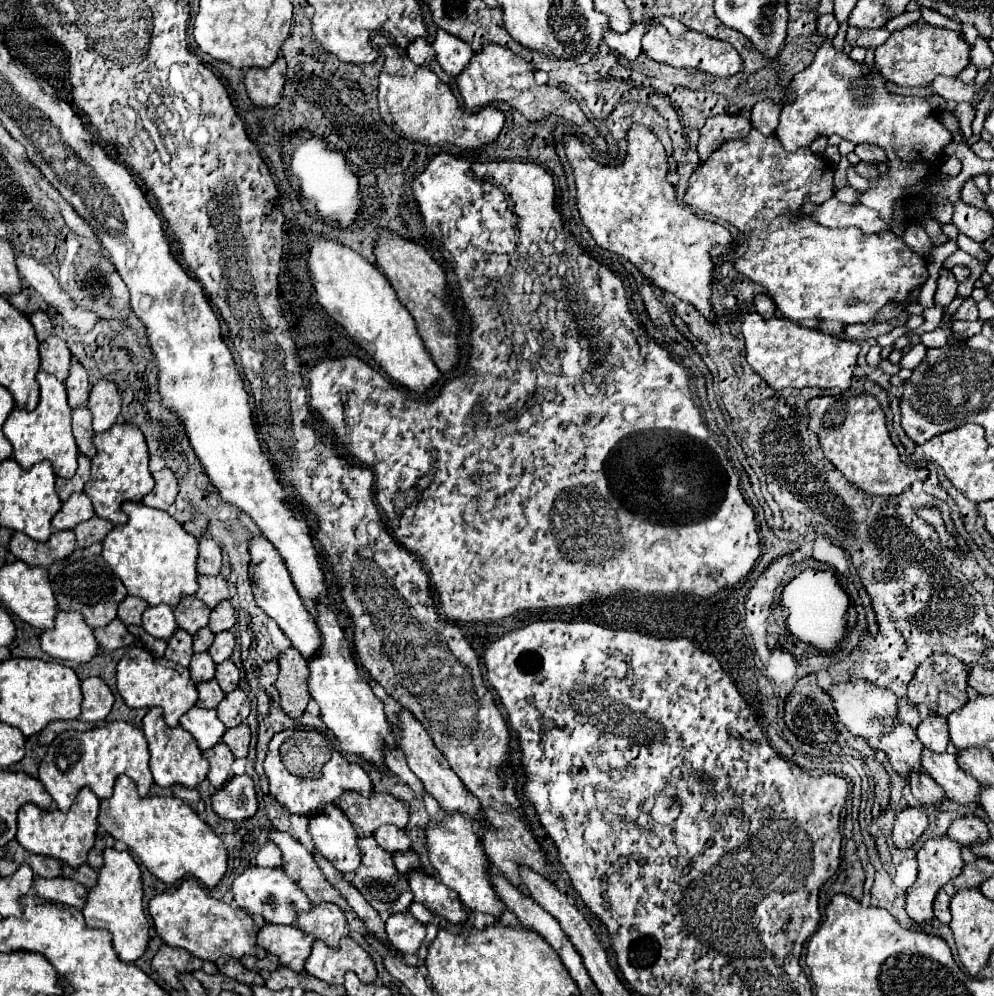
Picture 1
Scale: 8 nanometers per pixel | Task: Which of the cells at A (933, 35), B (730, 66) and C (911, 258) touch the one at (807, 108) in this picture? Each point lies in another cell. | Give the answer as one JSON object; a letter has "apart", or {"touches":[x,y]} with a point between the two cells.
{"A":{"touches":[879,72]},"B":"apart","C":{"touches":[785,148]}}

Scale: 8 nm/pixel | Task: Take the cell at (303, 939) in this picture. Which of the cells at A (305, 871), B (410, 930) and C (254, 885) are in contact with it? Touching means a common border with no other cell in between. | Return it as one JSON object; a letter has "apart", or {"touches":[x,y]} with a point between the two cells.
{"A":"apart","B":"apart","C":{"touches":[280,924]}}

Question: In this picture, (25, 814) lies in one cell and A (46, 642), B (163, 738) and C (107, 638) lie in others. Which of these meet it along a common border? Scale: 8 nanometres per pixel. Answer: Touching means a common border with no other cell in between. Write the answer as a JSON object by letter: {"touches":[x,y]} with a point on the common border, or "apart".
{"A":"apart","B":"apart","C":"apart"}

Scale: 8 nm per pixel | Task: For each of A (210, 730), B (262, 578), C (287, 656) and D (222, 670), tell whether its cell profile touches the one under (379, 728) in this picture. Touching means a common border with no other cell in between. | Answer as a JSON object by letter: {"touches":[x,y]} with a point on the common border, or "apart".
{"A":"apart","B":{"touches":[317,629]},"C":{"touches":[306,680]},"D":"apart"}

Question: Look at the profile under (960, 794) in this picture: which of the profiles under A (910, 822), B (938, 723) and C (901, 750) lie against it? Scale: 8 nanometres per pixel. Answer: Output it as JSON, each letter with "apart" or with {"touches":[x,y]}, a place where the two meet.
{"A":"apart","B":{"touches":[936,752]},"C":{"touches":[921,762]}}

